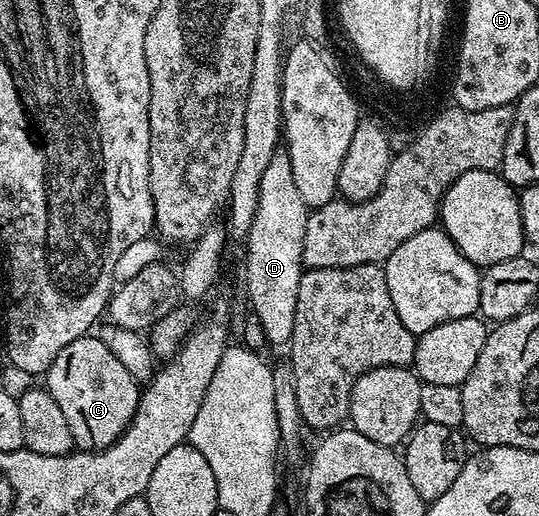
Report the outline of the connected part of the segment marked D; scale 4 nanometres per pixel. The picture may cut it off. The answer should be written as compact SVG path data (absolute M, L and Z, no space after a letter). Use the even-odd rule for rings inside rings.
M279 151L267 163L263 179L259 179L259 207L255 207L255 223L243 242L245 248L245 293L249 296L252 316L263 323L266 342L270 346L288 346L295 327L295 303L299 299L299 279L303 272L303 235L311 210L303 203L291 175L288 152Z

